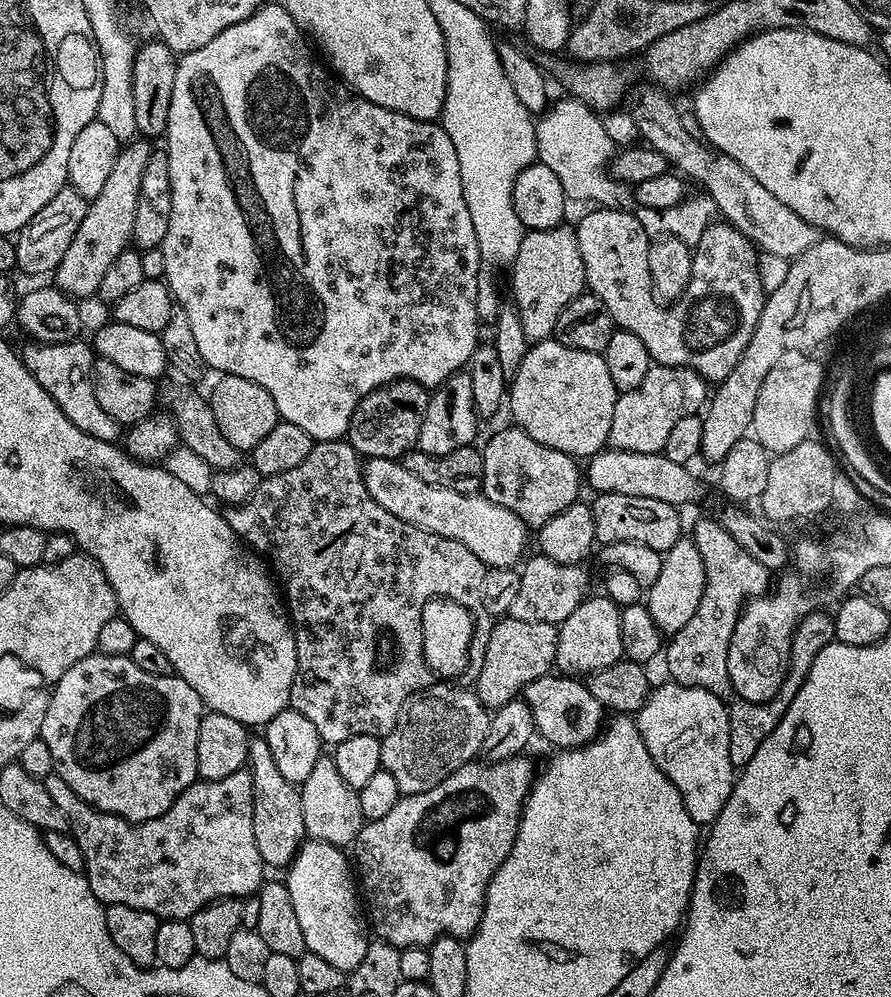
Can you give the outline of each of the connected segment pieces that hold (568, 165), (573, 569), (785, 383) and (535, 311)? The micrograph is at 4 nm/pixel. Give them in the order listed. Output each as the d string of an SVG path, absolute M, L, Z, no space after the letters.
M565 99L558 101L556 105L553 103L535 121L536 155L539 163L550 166L550 170L558 177L558 182L562 182L562 190L569 201L593 200L591 203L596 206L627 205L624 203L630 200L629 189L610 175L614 143L606 132L603 119L582 101Z
M539 554L529 555L523 561L522 567L519 569L520 581L518 582L518 594L514 598L513 604L510 605L508 616L518 618L518 622L546 622L547 624L555 624L559 626L563 620L570 618L570 614L574 614L576 607L584 601L589 593L588 576L583 572L580 564L563 564L562 562L554 562L550 558Z
M787 351L774 364L766 379L762 382L762 389L758 392L755 402L754 418L751 431L771 455L780 455L786 450L811 437L811 432L820 406L820 399L824 388L824 368L805 353Z
M575 227L525 231L522 246L518 246L518 254L510 266L511 272L511 303L526 338L530 342L549 339L555 333L558 314L586 288L586 270L582 266L582 250L578 250Z

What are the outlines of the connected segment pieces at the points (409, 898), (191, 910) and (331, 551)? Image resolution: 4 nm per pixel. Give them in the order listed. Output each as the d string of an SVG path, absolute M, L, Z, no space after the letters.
M519 754L492 763L463 764L454 770L454 774L438 782L438 786L418 794L401 795L390 814L365 823L354 845L354 864L358 869L358 884L362 889L366 916L371 931L379 939L403 949L427 946L439 936L470 938L475 934L484 913L486 890L492 875L502 862L506 862L514 846L524 811L524 799L534 783L532 764L526 757Z
M241 770L234 774L228 775L227 778L221 780L201 780L197 779L196 783L190 785L177 800L172 803L170 810L166 810L166 814L162 814L158 818L150 818L141 824L132 824L128 820L116 816L112 812L103 812L94 806L90 806L82 798L78 798L78 794L74 794L74 790L70 790L70 786L66 786L66 782L62 782L62 778L58 775L50 775L43 781L46 790L50 794L50 798L54 798L54 803L61 808L62 814L66 814L68 819L68 831L72 833L73 838L78 842L78 846L82 849L84 858L83 875L88 878L90 890L94 890L94 898L98 898L100 903L107 906L117 904L118 906L134 906L134 910L146 910L150 914L160 917L161 921L165 920L191 920L194 913L202 910L205 906L214 900L230 900L233 898L247 898L253 894L259 893L260 885L265 883L266 865L262 854L258 854L258 842L254 842L254 806L252 799L254 798L254 790L252 789L252 776L247 770Z
M347 439L322 440L313 443L310 454L306 454L299 466L294 470L286 470L286 474L274 474L261 479L258 490L245 504L229 507L226 512L228 525L249 549L255 550L270 565L271 571L278 577L286 597L286 607L296 634L296 673L294 686L288 699L291 711L302 714L302 718L310 718L314 722L314 730L318 730L321 741L325 745L335 746L346 742L346 738L354 738L358 734L366 734L383 738L394 730L398 710L410 694L420 688L427 688L433 683L434 675L424 661L422 610L428 600L437 594L458 594L456 592L472 592L479 594L482 590L482 578L486 566L474 554L474 550L466 550L462 542L454 542L450 538L442 538L438 534L430 534L413 524L402 522L402 518L394 518L390 510L382 510L364 485L364 470L361 457L348 445Z

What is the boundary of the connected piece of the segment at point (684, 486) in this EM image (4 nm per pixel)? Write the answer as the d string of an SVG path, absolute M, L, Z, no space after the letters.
M605 448L589 457L587 464L587 483L589 480L597 493L634 494L638 498L658 498L658 502L677 506L692 504L704 496L704 484L694 473L688 472L692 470L678 462L670 462L663 452L626 452L622 448Z

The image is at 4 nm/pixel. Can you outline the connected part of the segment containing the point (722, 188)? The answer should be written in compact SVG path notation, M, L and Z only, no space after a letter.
M644 82L632 98L630 96L627 99L626 105L632 111L632 120L644 139L641 141L666 157L681 177L701 184L704 187L701 189L716 204L717 213L727 223L734 225L746 239L751 240L761 253L778 254L778 258L786 258L791 262L810 250L810 246L817 242L818 229L798 218L790 206L778 202L778 198L774 198L774 194L770 194L770 190L766 190L766 186L762 186L762 182L758 182L750 170L734 162L734 158L717 154L701 139L695 140L684 129L684 120L670 99L665 91L648 82Z

